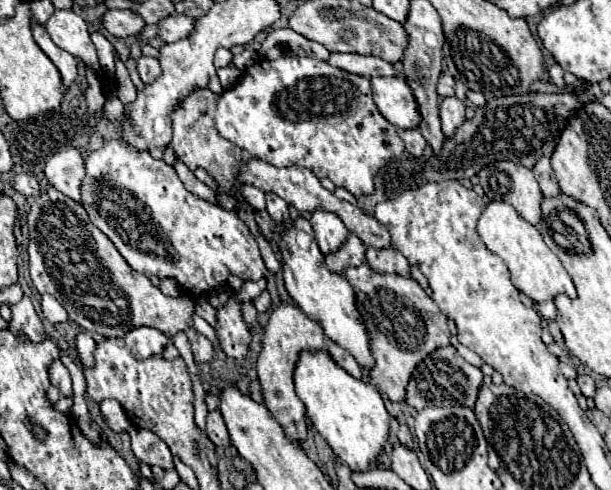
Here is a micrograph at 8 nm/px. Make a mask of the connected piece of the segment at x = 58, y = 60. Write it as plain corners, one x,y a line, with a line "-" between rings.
31,24
31,32
33,32
33,38
37,42
37,46
51,58
51,62
57,66
57,70
61,72
63,76
63,84
65,86
71,86
75,76
77,76
77,60
75,56
71,56
69,52
61,50
47,34
45,26
43,24

